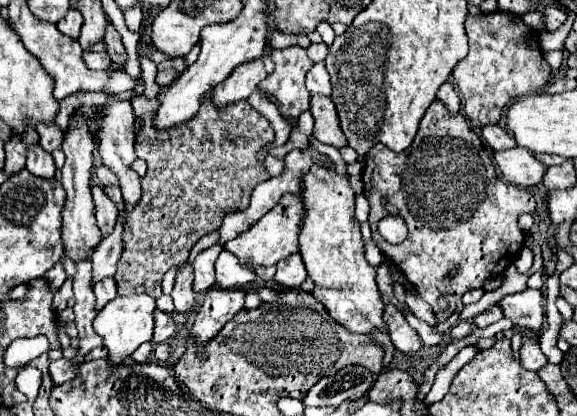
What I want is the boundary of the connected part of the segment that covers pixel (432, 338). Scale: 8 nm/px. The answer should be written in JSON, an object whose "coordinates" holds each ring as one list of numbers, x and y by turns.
{"coordinates":[[411,312,407,314,407,322,415,328,415,332,423,338,425,346,435,346,435,344,441,344,443,342,443,332,437,332,433,326,429,326,427,322,415,318]]}

